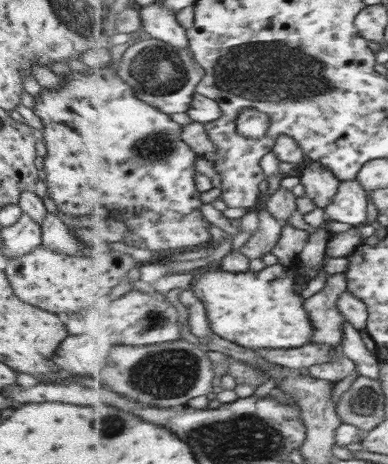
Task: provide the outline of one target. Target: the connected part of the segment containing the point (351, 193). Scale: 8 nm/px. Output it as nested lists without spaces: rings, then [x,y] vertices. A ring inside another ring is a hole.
[[[357,179],[342,180],[333,202],[324,210],[330,220],[353,227],[368,223],[365,187]]]

